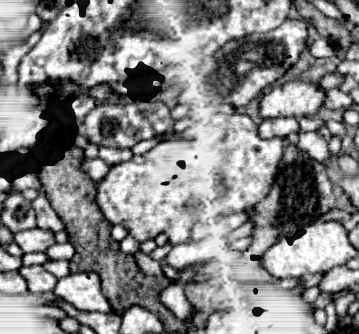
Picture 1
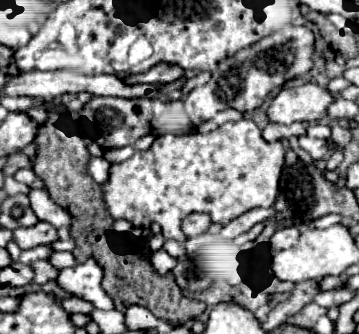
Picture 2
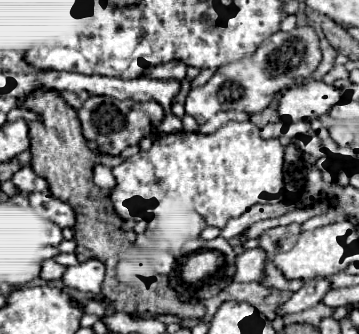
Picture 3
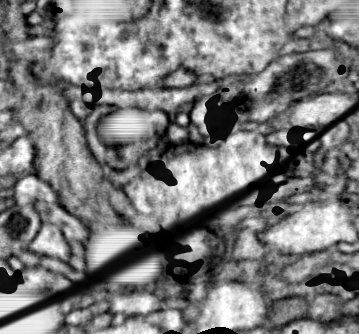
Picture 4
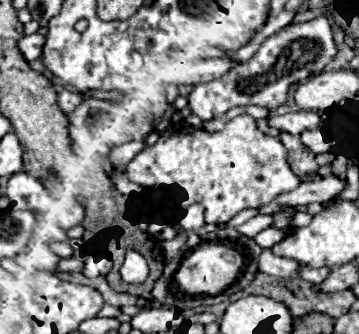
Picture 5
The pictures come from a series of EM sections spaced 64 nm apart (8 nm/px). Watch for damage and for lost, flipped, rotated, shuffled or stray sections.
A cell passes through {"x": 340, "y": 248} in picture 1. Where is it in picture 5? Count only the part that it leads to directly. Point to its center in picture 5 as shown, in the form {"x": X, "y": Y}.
{"x": 342, "y": 232}

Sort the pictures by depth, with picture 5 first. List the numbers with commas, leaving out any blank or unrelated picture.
5, 4, 3, 2, 1

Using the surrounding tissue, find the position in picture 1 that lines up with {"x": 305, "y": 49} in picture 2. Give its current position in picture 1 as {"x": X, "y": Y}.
{"x": 303, "y": 43}

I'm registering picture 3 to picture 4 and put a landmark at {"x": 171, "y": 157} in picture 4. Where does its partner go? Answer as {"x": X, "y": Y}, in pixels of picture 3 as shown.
{"x": 164, "y": 144}

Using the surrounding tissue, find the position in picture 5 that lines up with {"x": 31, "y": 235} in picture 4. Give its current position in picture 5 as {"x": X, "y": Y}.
{"x": 25, "y": 237}

